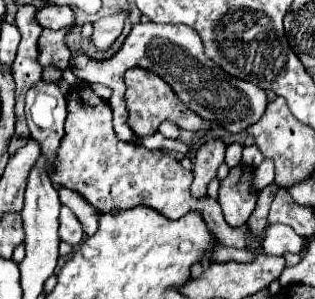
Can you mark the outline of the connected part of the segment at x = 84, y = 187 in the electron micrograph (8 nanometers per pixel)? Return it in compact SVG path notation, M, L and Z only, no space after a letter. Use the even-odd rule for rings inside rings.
M77 87L67 95L67 121L65 121L65 137L57 149L57 157L53 161L55 185L69 187L83 195L99 213L129 209L135 205L147 205L157 209L169 219L179 219L187 211L195 209L205 217L207 227L217 233L221 247L215 249L213 261L245 261L249 249L249 227L247 223L241 227L229 227L223 219L221 207L211 197L195 199L189 193L189 185L193 183L193 173L185 171L171 155L163 151L149 151L145 147L123 143L115 137L111 125L111 109L107 101L93 95L87 87ZM231 245L233 249L225 249Z

